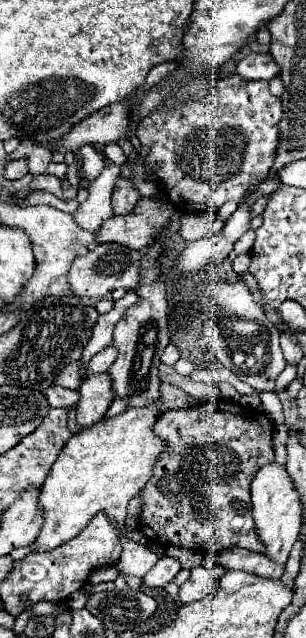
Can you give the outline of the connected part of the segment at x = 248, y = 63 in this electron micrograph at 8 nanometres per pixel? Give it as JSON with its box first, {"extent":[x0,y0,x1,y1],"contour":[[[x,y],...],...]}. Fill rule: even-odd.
{"extent":[237,53,279,81],"contour":[[[249,53],[237,63],[237,73],[249,81],[269,81],[277,77],[279,67],[275,67],[275,61],[269,57],[269,53]]]}

